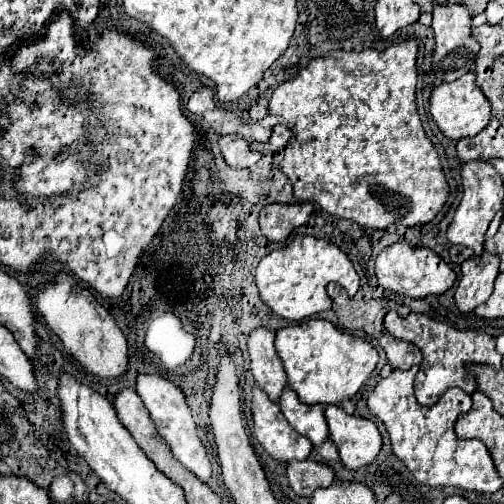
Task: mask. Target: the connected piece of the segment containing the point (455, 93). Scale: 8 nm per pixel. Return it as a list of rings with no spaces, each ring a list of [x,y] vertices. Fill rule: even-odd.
[[[465,73],[457,81],[441,83],[439,87],[433,89],[431,99],[429,99],[429,113],[431,113],[433,121],[437,123],[439,131],[447,139],[459,141],[463,137],[477,135],[489,123],[491,107],[489,107],[489,101],[485,99],[485,95],[481,93],[481,89],[475,85],[475,75],[473,73]]]

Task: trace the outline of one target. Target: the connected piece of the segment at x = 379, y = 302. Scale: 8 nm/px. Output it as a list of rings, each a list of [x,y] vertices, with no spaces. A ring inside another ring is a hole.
[[[329,283],[327,291],[333,299],[333,309],[339,317],[339,323],[347,331],[363,331],[365,335],[379,339],[383,335],[383,317],[387,311],[395,309],[401,317],[407,317],[409,307],[395,305],[387,299],[369,299],[369,301],[353,301],[347,297],[345,289],[337,283]],[[351,319],[351,321],[349,321]]]

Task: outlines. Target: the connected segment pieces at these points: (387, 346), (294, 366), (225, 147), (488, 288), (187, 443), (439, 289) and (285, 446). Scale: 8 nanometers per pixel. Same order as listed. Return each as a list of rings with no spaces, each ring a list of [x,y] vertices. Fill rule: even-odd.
[[[383,337],[381,341],[385,353],[387,353],[387,361],[393,369],[409,369],[413,365],[421,363],[421,351],[407,341],[399,341],[393,337]]]
[[[323,319],[279,329],[275,347],[283,361],[289,387],[307,405],[341,405],[341,401],[355,397],[379,361],[379,353],[369,341],[341,333],[333,323]]]
[[[225,135],[219,139],[221,155],[225,163],[233,169],[247,169],[261,159],[259,151],[251,151],[249,143],[237,135]]]
[[[483,251],[461,263],[459,283],[455,289],[455,305],[461,313],[471,313],[493,293],[493,281],[499,275],[499,259]]]
[[[139,375],[137,377],[137,385],[135,385],[143,405],[147,407],[149,411],[149,417],[157,429],[157,433],[165,439],[165,443],[169,445],[171,449],[171,455],[185,467],[189,469],[195,477],[199,477],[201,481],[209,481],[211,477],[211,463],[207,461],[207,453],[205,453],[205,447],[203,443],[199,441],[199,435],[197,435],[197,427],[195,427],[195,421],[191,417],[191,411],[185,403],[185,395],[181,393],[181,389],[163,379],[161,375]]]
[[[395,243],[383,249],[375,261],[375,273],[379,285],[407,297],[427,297],[441,295],[455,283],[455,271],[435,255],[435,251],[425,247],[411,247],[405,243]]]
[[[261,387],[253,389],[253,433],[261,447],[277,461],[303,461],[311,453],[311,443],[299,435],[283,417],[277,403],[269,401]]]

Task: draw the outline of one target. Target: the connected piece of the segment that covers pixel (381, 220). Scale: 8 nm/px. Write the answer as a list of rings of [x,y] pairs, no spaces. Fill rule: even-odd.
[[[407,39],[401,41],[385,51],[377,51],[377,49],[363,49],[363,51],[351,51],[343,57],[319,57],[309,61],[309,65],[305,69],[301,69],[293,79],[281,83],[275,91],[273,97],[269,101],[269,115],[279,117],[293,133],[289,145],[285,147],[283,153],[283,161],[281,161],[281,169],[283,173],[289,177],[289,181],[293,183],[293,195],[295,197],[305,197],[301,201],[309,201],[309,203],[319,203],[329,215],[339,217],[339,219],[349,219],[355,221],[361,227],[371,227],[371,229],[385,229],[391,223],[403,223],[405,227],[413,227],[413,225],[423,225],[429,223],[439,209],[443,207],[443,203],[447,201],[449,195],[449,185],[445,181],[445,175],[441,171],[441,163],[439,163],[439,155],[433,147],[433,143],[427,139],[419,113],[417,113],[417,105],[415,105],[415,85],[417,85],[417,41],[415,39]]]

